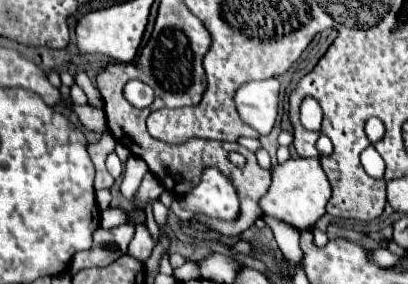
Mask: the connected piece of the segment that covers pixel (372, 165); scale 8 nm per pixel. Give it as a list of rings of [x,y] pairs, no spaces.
[[[370,146],[361,153],[360,162],[365,171],[371,177],[373,178],[383,177],[385,171],[385,163],[380,154],[375,150],[374,147]]]

